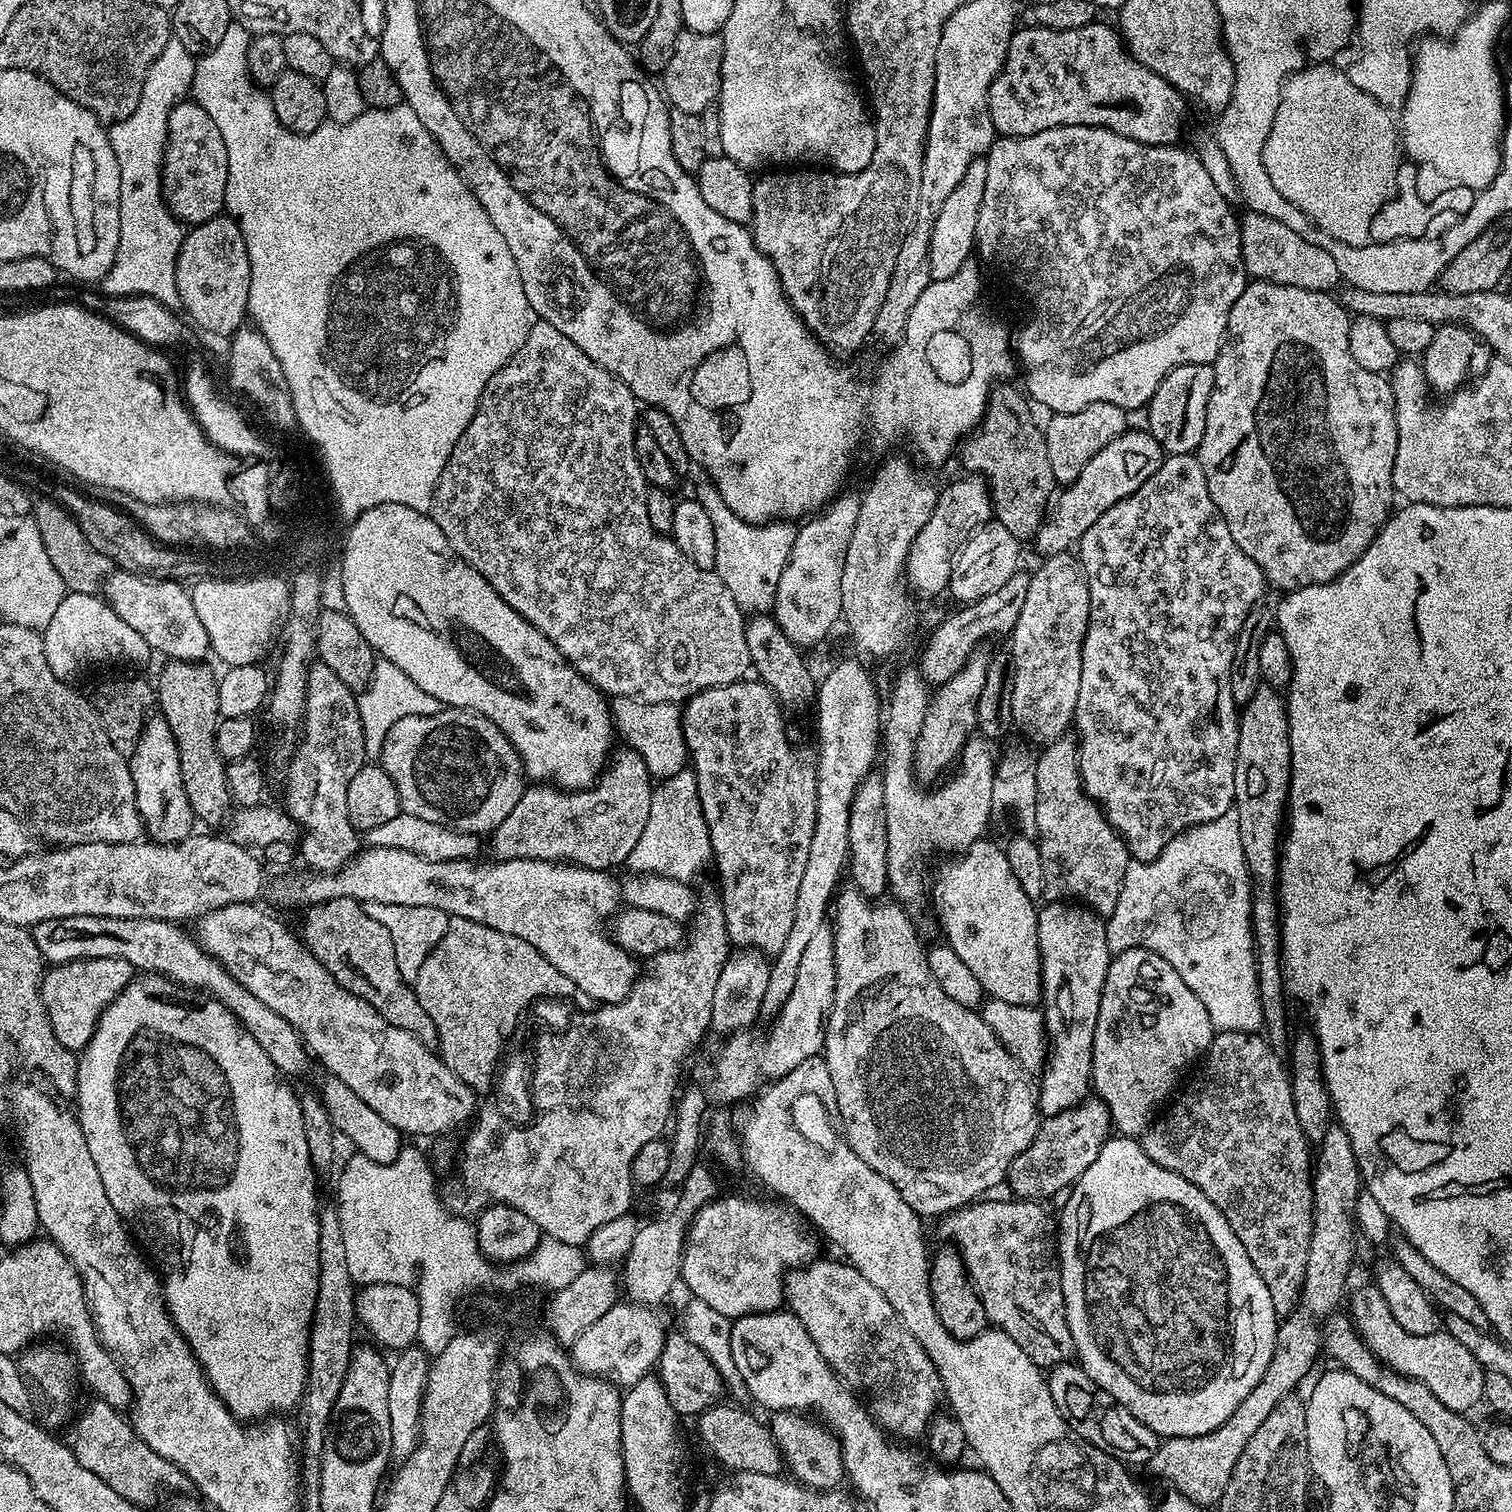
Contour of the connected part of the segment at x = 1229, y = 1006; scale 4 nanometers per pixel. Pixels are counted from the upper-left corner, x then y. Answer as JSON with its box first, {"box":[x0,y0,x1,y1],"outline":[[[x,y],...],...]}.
{"box":[1106,810,1264,1033],"outline":[[[1233,810],[1222,814],[1222,818],[1214,818],[1205,824],[1195,824],[1194,827],[1186,829],[1180,835],[1175,836],[1162,850],[1162,854],[1158,854],[1153,860],[1129,863],[1124,885],[1118,894],[1118,906],[1114,906],[1114,914],[1107,917],[1106,920],[1108,951],[1115,954],[1131,948],[1154,950],[1154,954],[1166,958],[1166,962],[1170,962],[1170,966],[1174,966],[1174,970],[1178,970],[1182,982],[1186,982],[1186,986],[1190,986],[1190,990],[1194,990],[1194,994],[1198,994],[1202,1006],[1206,1006],[1206,1010],[1210,1014],[1212,1026],[1216,1032],[1259,1033],[1264,1028],[1264,1015],[1260,1001],[1260,987],[1256,977],[1256,949],[1252,946],[1251,896],[1252,882],[1248,874],[1246,858],[1243,856],[1238,814]]]}

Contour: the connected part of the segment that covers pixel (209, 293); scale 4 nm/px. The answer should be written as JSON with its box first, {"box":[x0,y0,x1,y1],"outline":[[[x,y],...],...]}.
{"box":[176,214,250,337],"outline":[[[227,214],[210,218],[206,222],[189,227],[178,250],[176,281],[180,295],[180,308],[188,311],[187,319],[201,332],[213,332],[216,336],[231,337],[245,323],[248,316],[250,294],[250,258],[246,254],[246,242],[238,222]]]}

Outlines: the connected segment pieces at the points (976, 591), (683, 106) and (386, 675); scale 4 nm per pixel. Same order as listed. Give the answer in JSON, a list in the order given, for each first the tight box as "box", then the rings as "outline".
[{"box":[947,522,1021,602],"outline":[[[995,522],[982,524],[979,528],[973,530],[973,534],[961,546],[960,551],[956,553],[953,562],[952,573],[950,574],[947,591],[952,592],[953,596],[960,600],[958,602],[971,602],[980,600],[983,596],[994,594],[1016,571],[1020,560],[1021,541],[1006,530],[1006,526]]]},{"box":[662,30,723,116],"outline":[[[687,30],[678,34],[678,42],[674,42],[674,54],[670,54],[670,62],[666,62],[662,73],[662,92],[672,108],[699,116],[719,101],[723,49],[723,35],[714,32],[698,34]]]},{"box":[358,659,441,757],"outline":[[[377,659],[368,687],[358,696],[358,712],[364,730],[365,757],[379,757],[386,742],[386,734],[390,734],[390,726],[394,726],[394,722],[411,716],[433,716],[435,712],[441,711],[441,708],[438,698],[426,694],[426,690],[422,690],[422,686],[418,686],[418,682],[414,682],[414,678],[406,674],[406,670],[398,670],[398,666],[394,666],[394,662],[389,660]]]}]

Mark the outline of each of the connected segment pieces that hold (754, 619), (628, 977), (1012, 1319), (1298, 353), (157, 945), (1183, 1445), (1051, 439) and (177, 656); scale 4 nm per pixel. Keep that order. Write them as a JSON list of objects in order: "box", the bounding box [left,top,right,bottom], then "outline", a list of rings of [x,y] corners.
[{"box":[744,614,818,708],"outline":[[[752,614],[747,617],[746,623],[744,625],[744,633],[746,634],[746,646],[750,650],[750,654],[752,655],[752,663],[754,665],[754,672],[755,675],[758,677],[758,679],[761,680],[761,682],[767,686],[767,688],[772,689],[772,693],[777,696],[777,698],[780,700],[781,705],[789,706],[788,704],[793,704],[794,707],[800,708],[803,706],[803,704],[811,705],[813,701],[817,699],[817,687],[818,687],[818,680],[817,677],[812,677],[812,672],[810,669],[808,669],[808,664],[806,661],[804,661],[804,656],[801,651],[801,649],[796,645],[794,642],[790,642],[790,638],[786,638],[786,634],[780,629],[778,626],[778,622],[776,621],[775,615],[772,614]]]},{"box":[270,846,638,1005],"outline":[[[368,846],[334,872],[313,871],[310,876],[288,876],[273,884],[271,881],[270,892],[272,888],[272,896],[280,904],[311,906],[345,896],[363,903],[436,907],[447,912],[449,917],[466,918],[470,922],[490,926],[490,930],[502,930],[502,934],[514,934],[514,938],[522,938],[522,942],[530,942],[538,954],[558,966],[558,970],[562,970],[562,974],[574,982],[577,993],[585,992],[590,999],[600,1000],[596,1002],[601,1005],[625,1000],[638,979],[637,961],[611,935],[604,936],[604,923],[617,915],[622,904],[622,884],[612,877],[611,871],[550,860],[497,859],[496,864],[478,863],[471,859],[428,861],[410,850]]]},{"box":[939,1198,1076,1370],"outline":[[[984,1198],[981,1199],[979,1202],[973,1202],[965,1207],[958,1208],[954,1212],[947,1213],[939,1221],[940,1224],[940,1232],[942,1235],[945,1236],[945,1241],[951,1242],[955,1247],[958,1249],[960,1256],[964,1259],[964,1264],[968,1267],[968,1275],[972,1278],[972,1284],[976,1287],[976,1293],[980,1295],[980,1301],[982,1302],[982,1306],[984,1307],[984,1312],[988,1316],[989,1325],[995,1326],[1001,1330],[1003,1330],[1007,1336],[1010,1338],[1014,1338],[1014,1342],[1018,1342],[1018,1346],[1022,1346],[1022,1350],[1025,1352],[1026,1355],[1031,1358],[1037,1366],[1039,1366],[1042,1370],[1051,1370],[1056,1367],[1058,1364],[1062,1364],[1073,1359],[1074,1353],[1076,1351],[1076,1343],[1074,1342],[1074,1338],[1070,1334],[1070,1330],[1068,1329],[1068,1322],[1066,1320],[1066,1306],[1064,1305],[1064,1295],[1062,1294],[1062,1274],[1060,1273],[1060,1257],[1058,1255],[1058,1224],[1057,1221],[1054,1219],[1052,1220],[1052,1216],[1050,1213],[1044,1209],[1045,1205],[1043,1203],[1034,1201],[1034,1200],[1021,1200],[1019,1198],[1011,1198],[1012,1200],[988,1200],[992,1198]]]},{"box":[1198,279,1398,594],"outline":[[[1253,279],[1246,285],[1242,294],[1238,294],[1238,302],[1234,302],[1230,310],[1228,334],[1220,347],[1220,355],[1214,361],[1214,390],[1206,406],[1206,434],[1198,449],[1210,494],[1226,518],[1226,526],[1230,526],[1230,534],[1234,534],[1234,542],[1238,542],[1240,549],[1263,570],[1265,581],[1271,587],[1273,584],[1281,588],[1284,594],[1338,578],[1372,545],[1394,508],[1392,475],[1398,450],[1398,426],[1392,382],[1387,375],[1366,370],[1366,366],[1358,366],[1350,346],[1350,313],[1334,297],[1326,292],[1302,290],[1298,286],[1275,284],[1269,280]]]},{"box":[30,916,314,1077],"outline":[[[71,916],[70,918],[46,918],[46,922],[38,922],[30,928],[34,942],[38,946],[41,957],[49,965],[65,964],[70,960],[88,960],[90,958],[122,958],[132,964],[133,969],[144,974],[159,974],[176,981],[181,986],[189,989],[205,988],[207,995],[214,996],[240,1019],[240,1024],[256,1039],[266,1050],[270,1062],[285,1077],[304,1076],[314,1065],[314,1057],[305,1045],[304,1039],[282,1018],[282,1014],[274,1014],[266,1002],[259,1000],[257,995],[250,994],[242,982],[238,982],[209,952],[200,947],[200,941],[196,939],[191,931],[188,932],[179,923],[171,920],[127,920],[126,918],[106,918],[105,916]]]},{"box":[1146,1122,1362,1510],"outline":[[[1333,1122],[1329,1126],[1323,1143],[1319,1145],[1318,1163],[1314,1168],[1312,1190],[1314,1193],[1312,1238],[1308,1251],[1308,1264],[1302,1273],[1302,1289],[1298,1294],[1300,1309],[1297,1312],[1295,1309],[1279,1321],[1276,1329],[1274,1354],[1270,1358],[1270,1366],[1266,1368],[1266,1374],[1262,1374],[1258,1386],[1254,1386],[1254,1390],[1250,1390],[1250,1394],[1246,1394],[1246,1398],[1242,1398],[1242,1402],[1238,1402],[1238,1410],[1234,1410],[1234,1414],[1230,1414],[1230,1418],[1226,1418],[1226,1422],[1221,1428],[1216,1428],[1201,1436],[1169,1436],[1157,1448],[1156,1453],[1146,1461],[1146,1468],[1149,1468],[1154,1475],[1161,1476],[1168,1486],[1186,1498],[1190,1498],[1190,1502],[1199,1504],[1201,1509],[1208,1510],[1211,1504],[1212,1507],[1219,1505],[1222,1494],[1234,1474],[1234,1466],[1238,1462],[1238,1458],[1242,1458],[1242,1450],[1246,1450],[1246,1442],[1250,1442],[1250,1438],[1254,1438],[1254,1433],[1258,1430],[1258,1426],[1262,1426],[1262,1422],[1266,1422],[1270,1410],[1274,1410],[1274,1406],[1278,1406],[1278,1402],[1282,1402],[1297,1391],[1296,1387],[1307,1378],[1308,1371],[1316,1364],[1316,1359],[1322,1356],[1322,1321],[1331,1317],[1339,1309],[1336,1307],[1339,1306],[1340,1299],[1344,1296],[1344,1287],[1347,1286],[1348,1275],[1352,1272],[1352,1259],[1356,1256],[1356,1236],[1358,1240],[1356,1210],[1357,1201],[1360,1199],[1362,1191],[1362,1169],[1356,1161],[1351,1138],[1340,1122]]]},{"box":[1044,402,1129,486],"outline":[[[1094,402],[1077,412],[1055,413],[1044,429],[1044,437],[1050,470],[1056,481],[1064,486],[1074,483],[1078,474],[1086,470],[1086,462],[1090,462],[1090,458],[1094,458],[1094,454],[1098,454],[1106,442],[1129,431],[1128,416],[1125,408],[1114,406],[1110,402]]]},{"box":[102,570,209,662],"outline":[[[116,570],[104,581],[102,596],[118,614],[118,618],[126,622],[126,626],[138,630],[138,634],[146,638],[153,653],[165,652],[165,657],[174,660],[197,662],[203,661],[204,655],[209,655],[206,626],[202,626],[202,618],[198,618],[198,610],[194,610],[191,591],[183,583]]]}]

